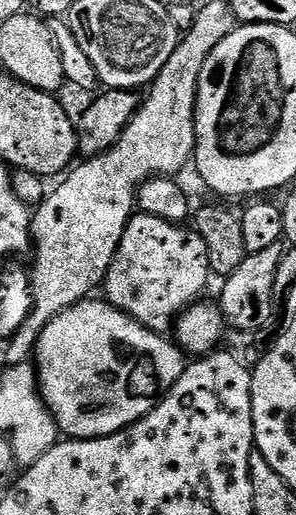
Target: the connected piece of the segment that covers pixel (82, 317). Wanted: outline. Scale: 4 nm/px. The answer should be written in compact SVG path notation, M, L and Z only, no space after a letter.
M89 297L80 303L75 303L74 306L68 307L62 313L58 313L58 317L51 319L46 325L46 329L42 329L40 339L36 342L34 364L38 376L40 396L44 399L45 405L59 427L59 434L68 439L97 439L98 437L106 437L107 435L123 431L125 427L129 427L132 423L137 423L142 416L152 412L178 381L178 377L182 377L186 366L185 356L182 354L179 346L172 341L167 343L164 338L163 334L152 331L149 327L142 326L141 323L134 321L129 315L112 306L111 303L107 301L99 303L96 297Z

